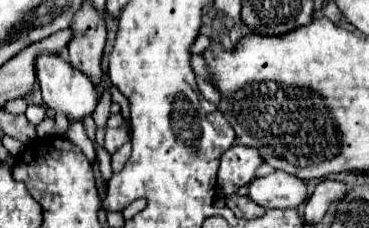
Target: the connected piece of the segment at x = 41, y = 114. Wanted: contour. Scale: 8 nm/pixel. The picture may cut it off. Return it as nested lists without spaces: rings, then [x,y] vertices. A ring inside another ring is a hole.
[[[29,106],[27,108],[27,112],[25,112],[25,116],[27,116],[27,120],[33,124],[33,126],[37,126],[43,118],[45,118],[45,108],[43,106]]]

